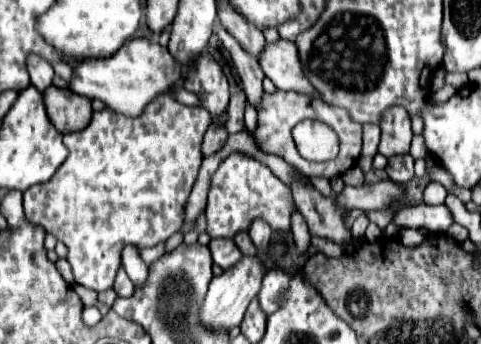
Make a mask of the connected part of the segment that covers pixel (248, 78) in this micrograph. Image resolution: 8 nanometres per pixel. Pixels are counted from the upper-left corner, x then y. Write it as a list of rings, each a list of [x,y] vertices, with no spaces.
[[[218,28],[216,34],[218,34],[220,42],[224,44],[224,48],[228,50],[228,54],[238,70],[238,76],[242,80],[242,90],[246,92],[248,102],[256,108],[256,104],[260,104],[260,100],[262,100],[262,94],[264,94],[262,80],[266,78],[258,60],[254,60],[254,56],[250,56],[248,52],[242,52],[242,46],[228,32],[224,32],[224,28]]]

